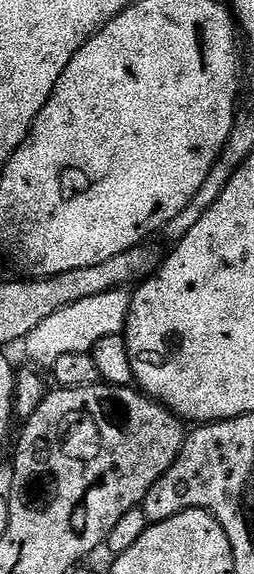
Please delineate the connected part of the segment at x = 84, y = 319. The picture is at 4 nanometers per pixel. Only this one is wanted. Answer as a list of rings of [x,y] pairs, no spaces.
[[[125,289],[95,293],[95,297],[86,297],[83,301],[75,301],[75,305],[59,309],[59,313],[51,313],[51,317],[35,325],[35,329],[31,329],[23,341],[23,348],[29,354],[28,362],[49,369],[58,357],[67,353],[90,353],[95,345],[99,345],[99,341],[103,341],[103,337],[122,334],[129,316],[130,298],[130,292]]]

